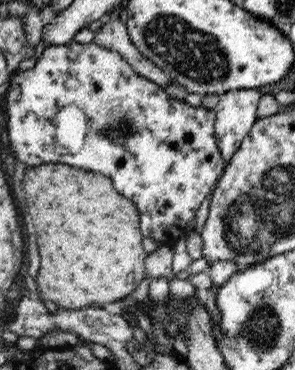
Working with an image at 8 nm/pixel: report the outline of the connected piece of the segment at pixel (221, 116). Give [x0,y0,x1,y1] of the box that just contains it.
[214,89,261,164]

